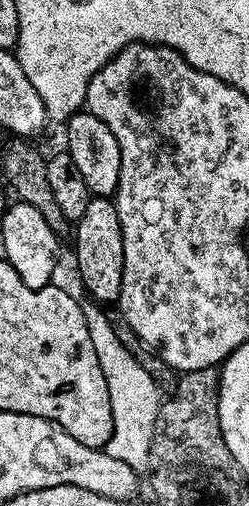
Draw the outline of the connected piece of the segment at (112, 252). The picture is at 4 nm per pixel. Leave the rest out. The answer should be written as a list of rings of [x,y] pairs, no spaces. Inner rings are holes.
[[[92,196],[89,197],[86,204],[86,212],[82,212],[80,218],[75,219],[74,234],[76,230],[76,270],[80,273],[80,282],[88,289],[87,297],[95,300],[97,303],[105,304],[104,302],[112,302],[108,304],[116,304],[120,301],[120,289],[122,288],[122,264],[124,263],[124,249],[122,248],[122,224],[118,220],[118,212],[116,211],[116,203],[108,196]]]

